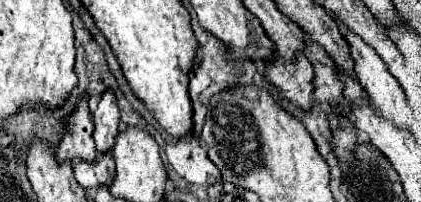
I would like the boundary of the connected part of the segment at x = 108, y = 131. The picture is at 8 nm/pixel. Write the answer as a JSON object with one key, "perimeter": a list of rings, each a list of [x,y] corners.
{"perimeter":[[[107,90],[99,100],[97,110],[93,112],[93,124],[95,124],[93,138],[97,144],[97,152],[109,152],[119,134],[119,108],[117,98],[111,90]]]}

